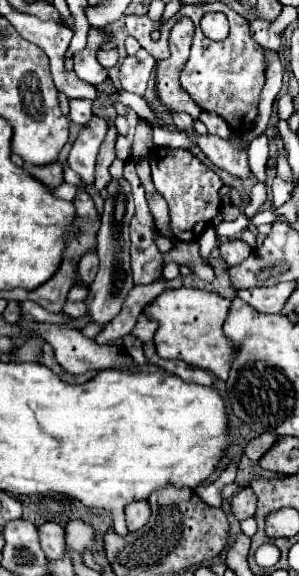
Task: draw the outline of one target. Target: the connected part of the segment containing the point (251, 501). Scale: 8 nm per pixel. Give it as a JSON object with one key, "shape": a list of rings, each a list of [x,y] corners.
{"shape":[[[241,489],[237,495],[233,495],[231,499],[231,511],[233,515],[241,521],[241,519],[247,519],[247,517],[253,517],[255,513],[255,493],[249,491],[249,489]]]}

